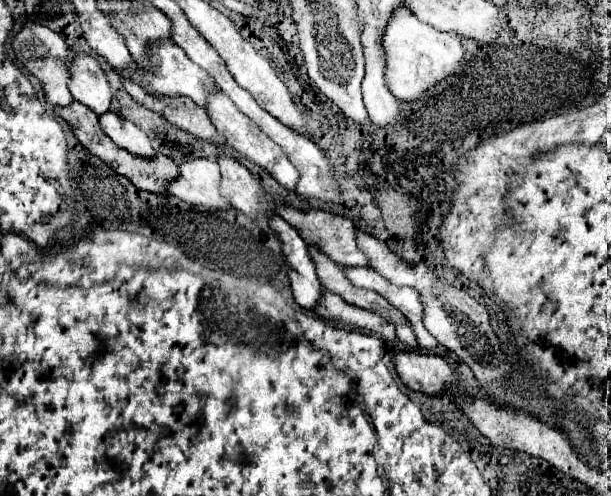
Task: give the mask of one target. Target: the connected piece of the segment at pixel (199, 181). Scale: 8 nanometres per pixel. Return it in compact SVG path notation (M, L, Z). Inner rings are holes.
M192 158L178 164L178 178L166 182L172 196L184 198L204 208L228 208L228 200L218 192L220 170L212 158Z

